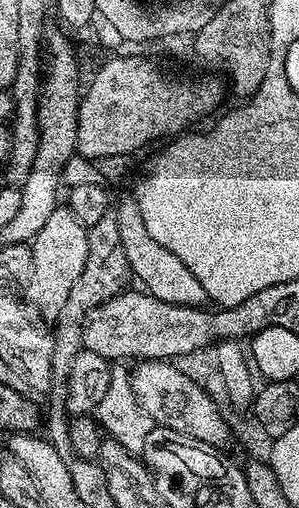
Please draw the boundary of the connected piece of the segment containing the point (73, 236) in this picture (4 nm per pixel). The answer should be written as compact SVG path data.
M56 206L48 215L47 222L30 243L32 251L31 278L22 290L25 302L43 320L54 321L64 307L77 276L84 271L88 255L87 228L82 225L69 206Z

